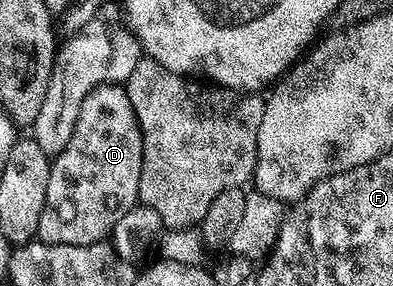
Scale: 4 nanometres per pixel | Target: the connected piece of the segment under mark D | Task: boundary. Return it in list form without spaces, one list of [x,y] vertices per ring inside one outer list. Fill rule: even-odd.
[[[115,82],[98,84],[81,102],[73,134],[67,148],[51,161],[47,205],[41,214],[37,233],[45,244],[72,244],[85,246],[106,241],[111,231],[125,218],[130,208],[139,200],[139,183],[143,165],[143,137],[139,129],[139,119],[135,117],[133,106],[127,97],[126,87]]]

